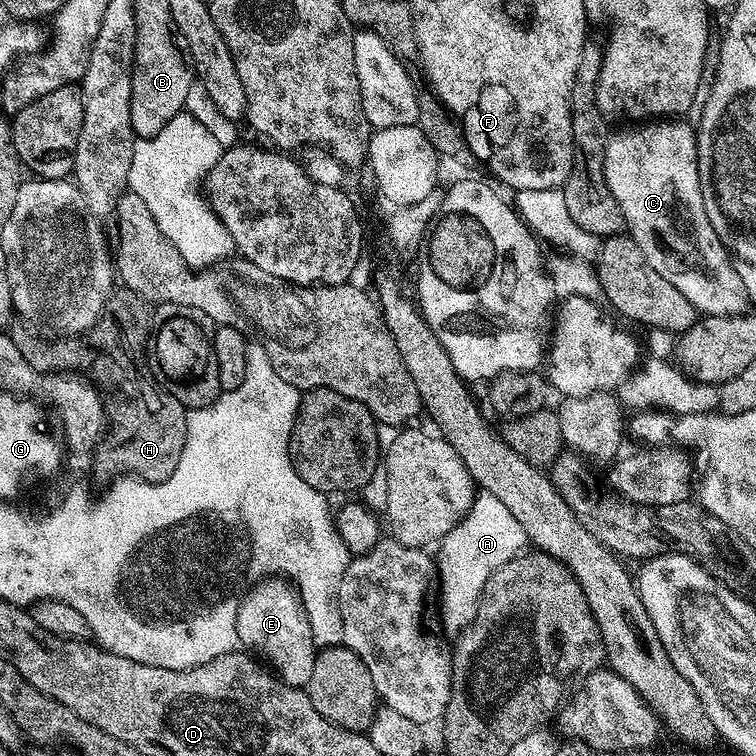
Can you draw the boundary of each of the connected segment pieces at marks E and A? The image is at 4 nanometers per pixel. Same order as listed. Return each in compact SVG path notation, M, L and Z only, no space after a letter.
M272 578L261 583L264 585L257 592L256 589L249 591L248 595L244 597L244 601L240 603L236 629L241 645L249 653L255 654L269 669L274 670L275 675L283 683L288 684L291 688L304 690L307 689L310 682L310 674L314 670L318 648L312 643L312 628L308 625L308 616L304 612L304 605L301 604L299 595L291 587L288 589L283 583L287 584L283 579Z
M482 490L478 504L470 518L453 532L444 536L439 543L438 584L440 580L440 612L445 637L450 640L459 639L470 622L477 616L480 596L490 574L500 569L506 562L515 560L527 549L528 539L517 519L509 511L502 508L501 502Z

